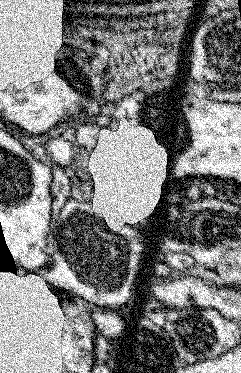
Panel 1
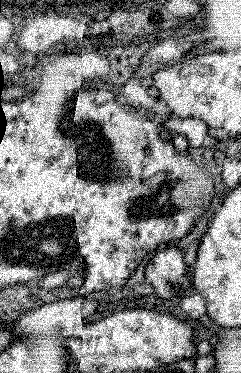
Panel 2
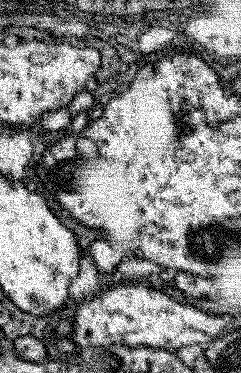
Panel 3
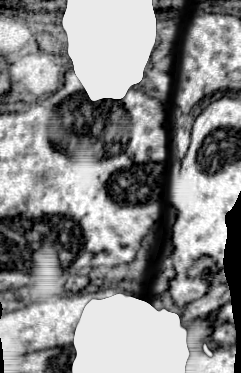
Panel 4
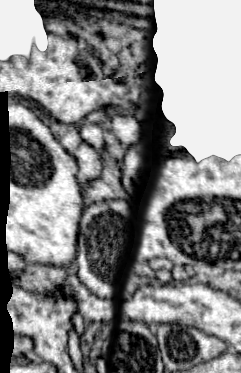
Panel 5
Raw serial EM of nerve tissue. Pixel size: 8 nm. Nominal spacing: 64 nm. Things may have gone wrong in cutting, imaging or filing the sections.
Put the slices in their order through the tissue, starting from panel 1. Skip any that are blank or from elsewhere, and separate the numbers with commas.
1, 5, 4, 2, 3

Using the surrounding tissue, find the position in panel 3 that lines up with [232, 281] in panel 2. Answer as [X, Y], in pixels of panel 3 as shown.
[39, 268]

